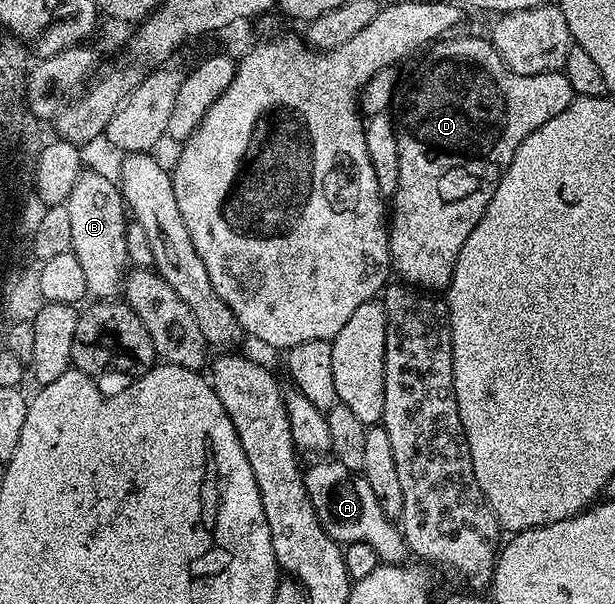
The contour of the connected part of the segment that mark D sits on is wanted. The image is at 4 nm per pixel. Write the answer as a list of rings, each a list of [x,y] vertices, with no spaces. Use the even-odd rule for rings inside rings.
[[[456,36],[436,41],[424,53],[424,55],[426,54],[425,61],[418,66],[417,73],[409,80],[409,85],[406,88],[404,85],[400,89],[401,117],[398,115],[395,120],[397,141],[399,142],[399,186],[391,198],[391,215],[387,220],[389,225],[389,262],[392,271],[396,275],[398,272],[402,276],[398,277],[406,285],[417,290],[428,290],[433,294],[440,293],[437,292],[440,288],[441,291],[448,289],[453,277],[453,267],[459,258],[459,250],[463,250],[463,242],[467,242],[467,234],[471,234],[471,230],[475,230],[479,218],[483,218],[483,214],[487,210],[487,202],[491,202],[491,198],[495,194],[495,186],[499,186],[507,166],[511,166],[511,158],[515,158],[515,150],[523,142],[523,138],[527,138],[527,134],[539,130],[539,126],[543,126],[543,122],[551,122],[551,118],[555,118],[555,114],[567,110],[567,106],[575,98],[571,82],[567,82],[564,71],[544,72],[534,76],[515,74],[515,70],[508,68],[503,62],[503,58],[499,58],[499,54],[488,39],[480,40],[477,36]]]

